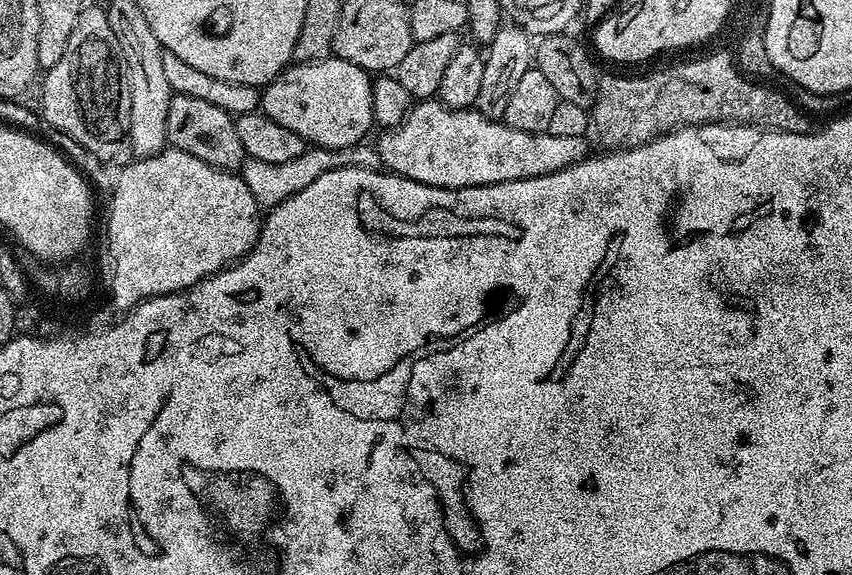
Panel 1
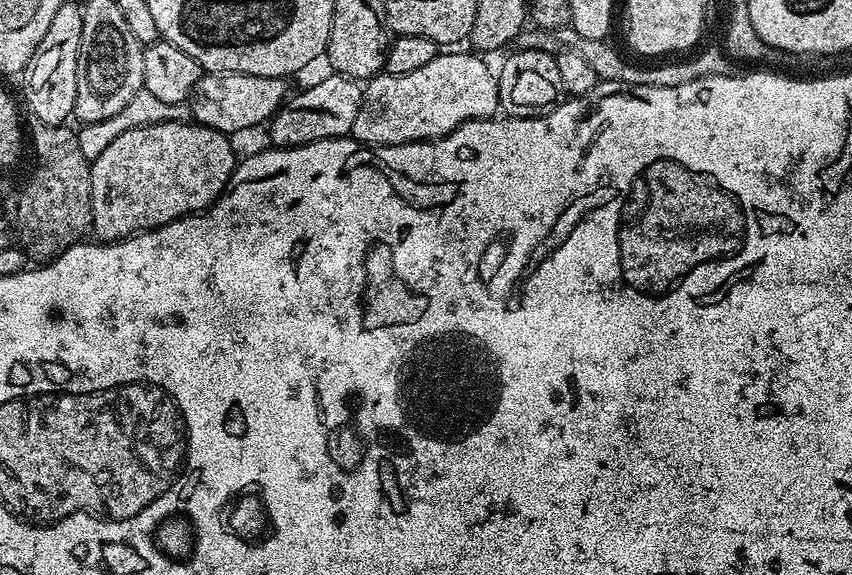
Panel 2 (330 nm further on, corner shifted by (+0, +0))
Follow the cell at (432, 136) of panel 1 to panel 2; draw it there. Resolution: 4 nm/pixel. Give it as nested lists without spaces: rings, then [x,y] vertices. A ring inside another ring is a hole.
[[[460,50],[445,51],[448,52],[445,56],[444,53],[437,54],[434,62],[413,70],[408,75],[396,76],[383,72],[367,81],[362,90],[363,98],[354,120],[351,137],[371,148],[410,144],[415,140],[440,140],[468,120],[495,117],[500,106],[496,85],[497,73],[484,61],[487,59],[483,55],[473,54],[471,51],[468,51],[469,53],[456,51]]]

